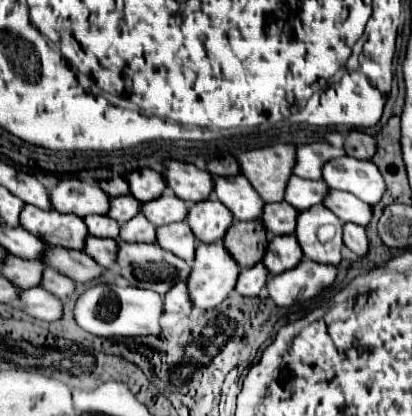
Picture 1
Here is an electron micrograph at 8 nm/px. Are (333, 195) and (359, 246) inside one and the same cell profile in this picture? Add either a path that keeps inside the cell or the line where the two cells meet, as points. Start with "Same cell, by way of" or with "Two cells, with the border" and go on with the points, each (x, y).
Two cells, with the border (343, 223), (353, 222), (354, 224), (365, 227)

